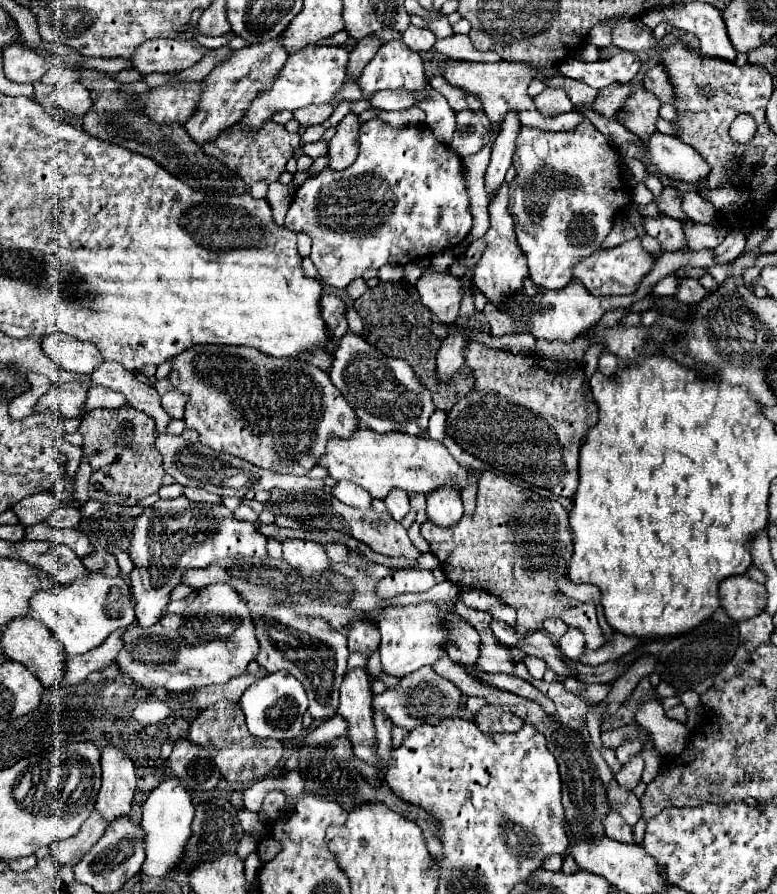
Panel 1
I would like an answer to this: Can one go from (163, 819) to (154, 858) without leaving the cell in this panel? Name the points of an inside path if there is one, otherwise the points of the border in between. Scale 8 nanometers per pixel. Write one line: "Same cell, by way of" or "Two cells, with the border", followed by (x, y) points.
Same cell, by way of (166, 839)

